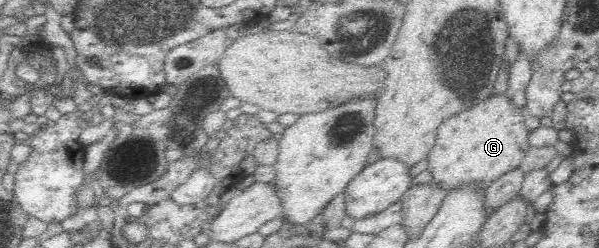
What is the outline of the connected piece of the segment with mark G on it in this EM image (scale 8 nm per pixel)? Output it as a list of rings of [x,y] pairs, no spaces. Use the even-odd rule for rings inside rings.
[[[506,93],[493,95],[483,103],[477,103],[469,111],[463,111],[447,119],[439,127],[437,143],[429,155],[429,171],[433,181],[451,191],[463,183],[475,183],[479,189],[487,189],[499,175],[520,167],[530,149],[525,116],[508,99]]]

